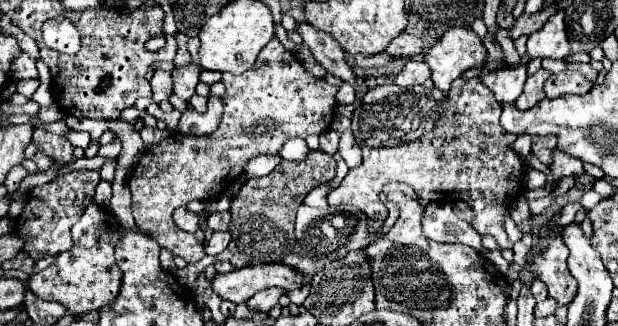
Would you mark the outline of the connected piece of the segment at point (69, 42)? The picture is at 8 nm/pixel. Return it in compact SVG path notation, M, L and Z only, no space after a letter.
M66 17L48 19L42 25L42 37L44 37L44 43L50 49L58 51L58 53L74 55L74 53L80 51L80 35L78 35L78 29Z

